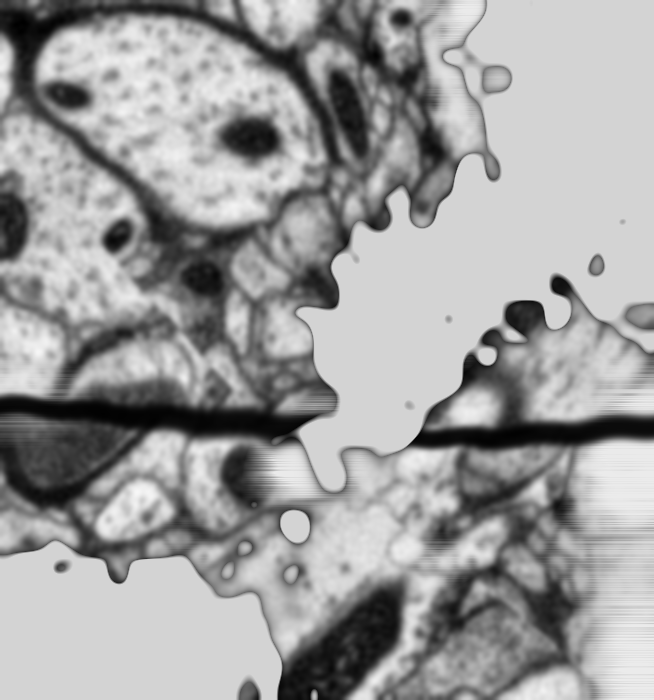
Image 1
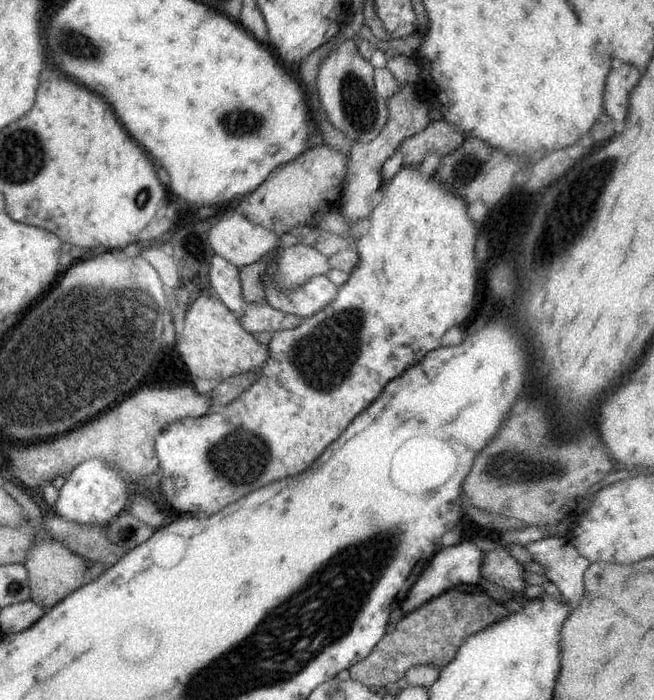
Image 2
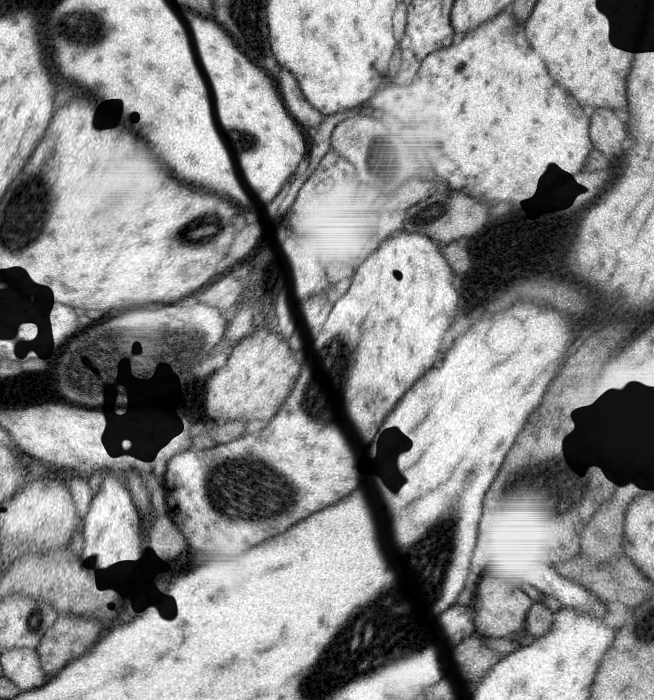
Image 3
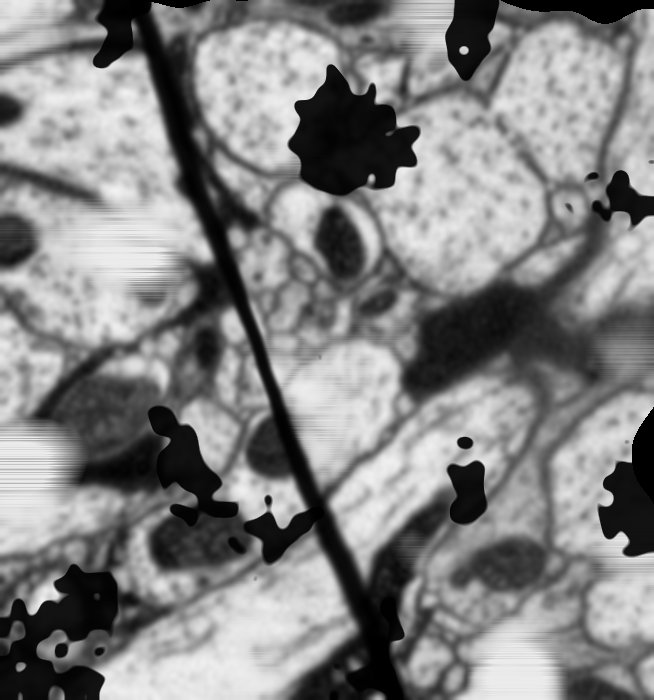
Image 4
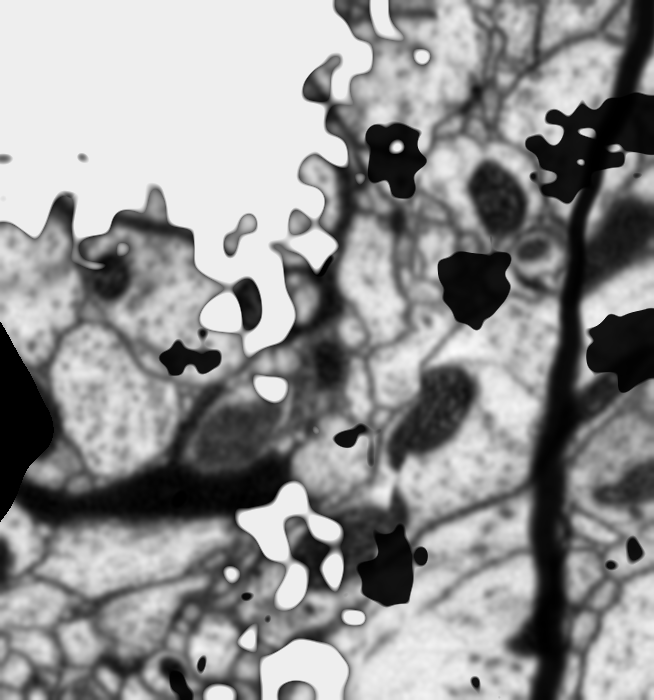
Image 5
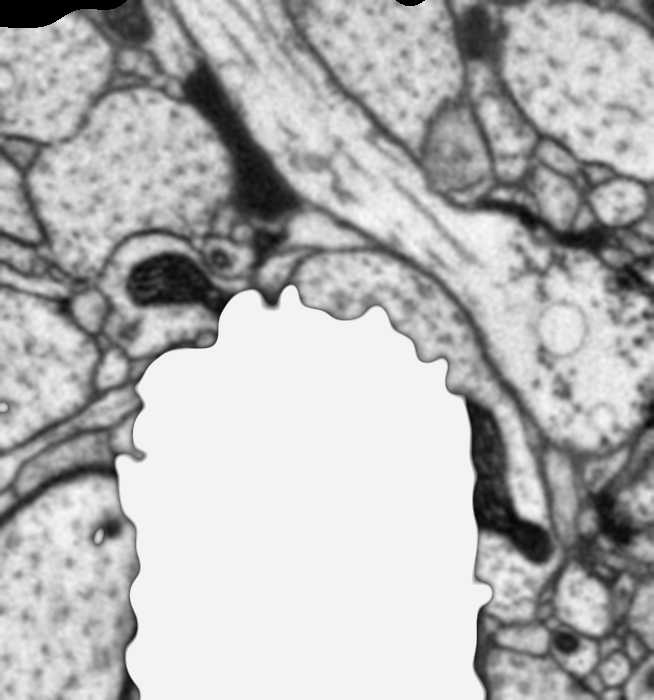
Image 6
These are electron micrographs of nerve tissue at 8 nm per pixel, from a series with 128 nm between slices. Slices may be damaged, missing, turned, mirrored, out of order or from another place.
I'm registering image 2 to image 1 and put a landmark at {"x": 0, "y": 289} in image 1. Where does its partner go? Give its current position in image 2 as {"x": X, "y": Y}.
{"x": 0, "y": 207}

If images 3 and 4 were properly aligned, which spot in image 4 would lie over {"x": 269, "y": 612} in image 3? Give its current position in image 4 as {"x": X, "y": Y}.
{"x": 202, "y": 658}

